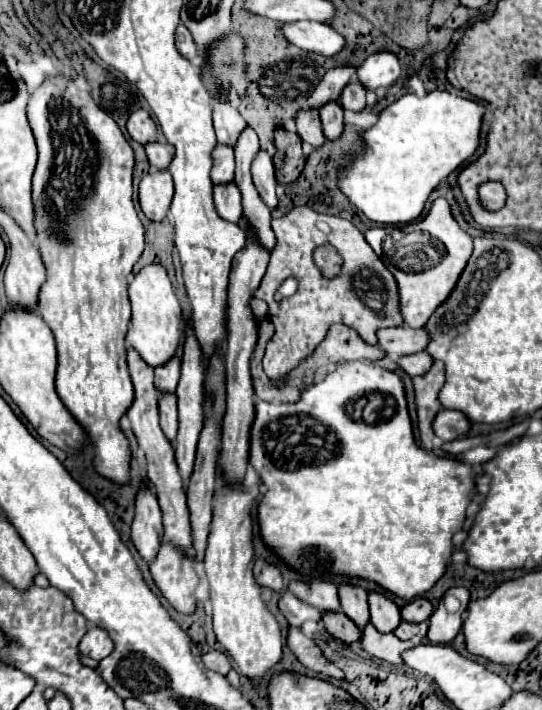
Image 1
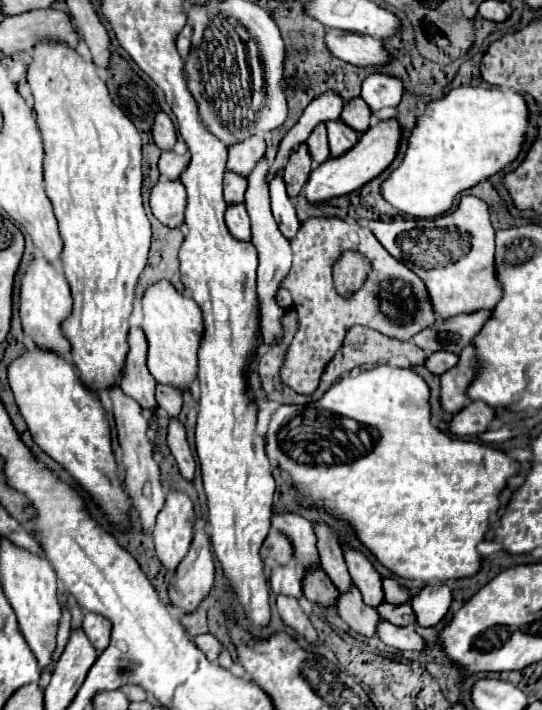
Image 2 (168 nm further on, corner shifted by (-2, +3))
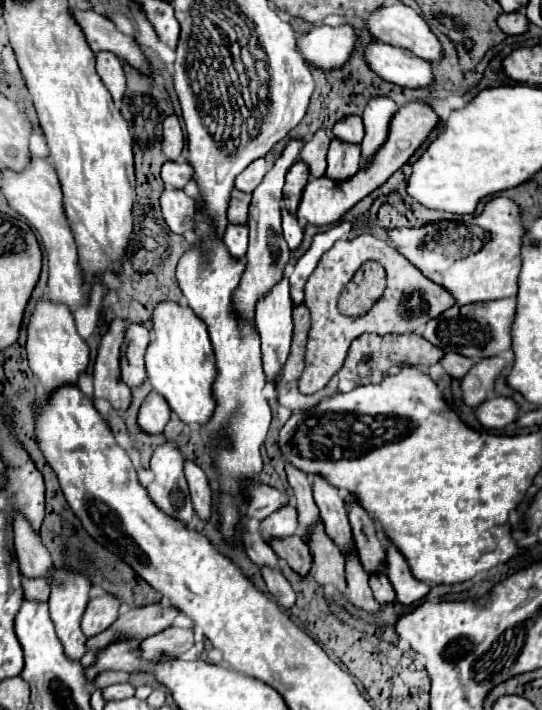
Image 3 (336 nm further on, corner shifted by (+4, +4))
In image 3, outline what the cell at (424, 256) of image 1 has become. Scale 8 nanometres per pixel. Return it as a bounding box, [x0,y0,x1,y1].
[405,198,525,304]

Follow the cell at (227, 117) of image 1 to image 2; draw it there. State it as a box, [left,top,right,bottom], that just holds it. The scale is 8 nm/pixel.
[227,135,265,177]

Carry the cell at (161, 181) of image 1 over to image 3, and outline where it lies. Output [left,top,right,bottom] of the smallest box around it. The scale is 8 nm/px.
[161,190,197,234]

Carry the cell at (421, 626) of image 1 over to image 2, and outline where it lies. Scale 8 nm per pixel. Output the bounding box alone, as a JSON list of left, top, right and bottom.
[377,603,415,627]

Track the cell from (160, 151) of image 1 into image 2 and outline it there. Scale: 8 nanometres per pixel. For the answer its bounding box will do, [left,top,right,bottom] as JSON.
[159,151,189,179]

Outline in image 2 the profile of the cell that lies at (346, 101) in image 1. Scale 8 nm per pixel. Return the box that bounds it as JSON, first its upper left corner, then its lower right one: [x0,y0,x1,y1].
[341,97,371,131]

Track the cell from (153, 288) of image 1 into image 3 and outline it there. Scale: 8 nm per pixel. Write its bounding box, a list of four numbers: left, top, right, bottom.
[145,302,217,426]

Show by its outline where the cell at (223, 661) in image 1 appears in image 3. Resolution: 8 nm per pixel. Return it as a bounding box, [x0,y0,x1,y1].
[139,628,193,660]

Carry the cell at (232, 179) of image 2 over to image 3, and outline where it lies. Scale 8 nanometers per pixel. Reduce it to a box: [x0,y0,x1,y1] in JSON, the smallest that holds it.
[227,190,251,224]

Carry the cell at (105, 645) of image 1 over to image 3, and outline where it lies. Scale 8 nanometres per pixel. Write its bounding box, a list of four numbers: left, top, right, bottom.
[81,594,121,638]

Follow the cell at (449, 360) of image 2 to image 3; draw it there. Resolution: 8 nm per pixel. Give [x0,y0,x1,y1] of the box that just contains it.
[441,354,475,378]

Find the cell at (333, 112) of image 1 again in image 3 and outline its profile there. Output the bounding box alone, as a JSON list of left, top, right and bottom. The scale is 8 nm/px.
[327,140,361,182]

